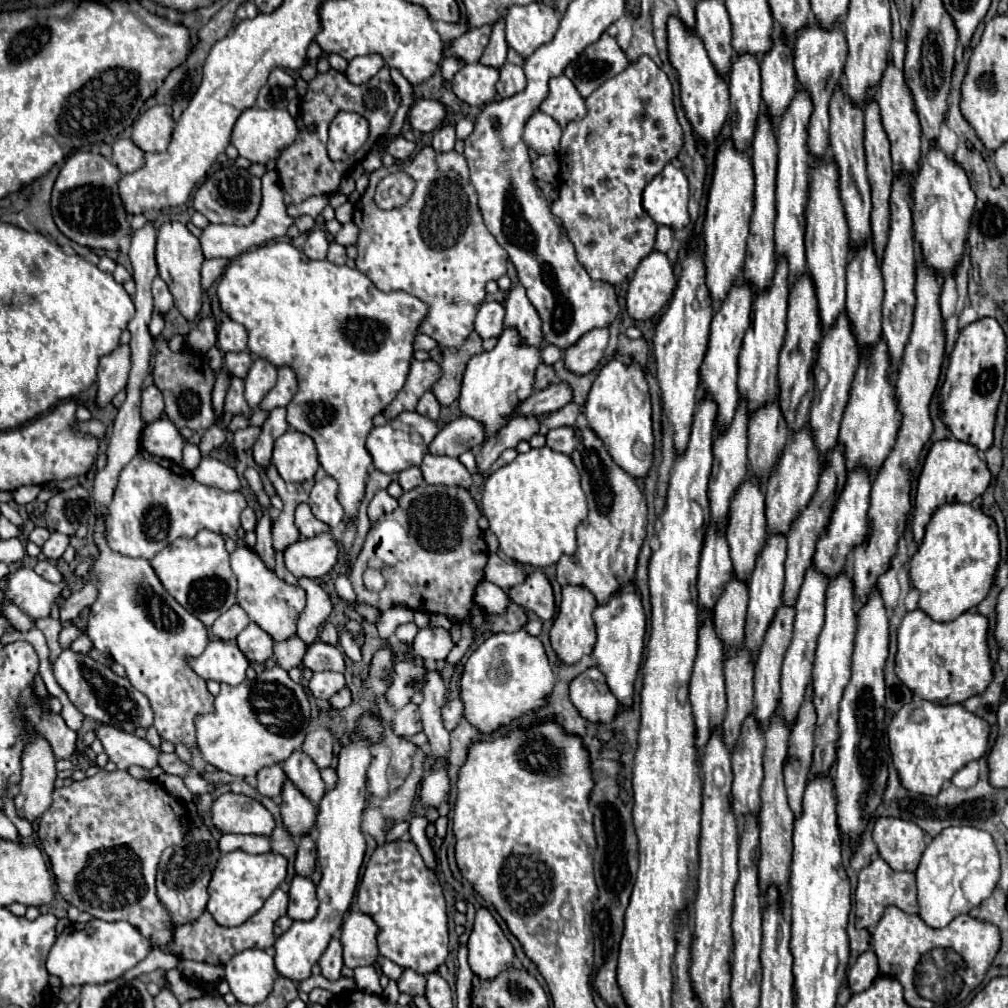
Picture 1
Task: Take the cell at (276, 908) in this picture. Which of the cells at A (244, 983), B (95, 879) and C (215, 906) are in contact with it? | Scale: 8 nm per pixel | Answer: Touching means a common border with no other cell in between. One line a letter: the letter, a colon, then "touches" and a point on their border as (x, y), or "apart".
A: touches (248, 949)
B: touches (171, 939)
C: touches (246, 919)

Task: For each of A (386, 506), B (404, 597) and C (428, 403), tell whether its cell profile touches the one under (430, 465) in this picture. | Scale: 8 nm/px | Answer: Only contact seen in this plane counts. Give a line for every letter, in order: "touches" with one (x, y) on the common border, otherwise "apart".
A: apart
B: touches (447, 485)
C: apart

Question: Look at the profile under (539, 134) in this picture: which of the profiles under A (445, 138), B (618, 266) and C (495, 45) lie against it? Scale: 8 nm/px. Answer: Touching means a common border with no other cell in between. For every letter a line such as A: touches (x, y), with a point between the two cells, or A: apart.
A: apart
B: touches (560, 142)
C: apart

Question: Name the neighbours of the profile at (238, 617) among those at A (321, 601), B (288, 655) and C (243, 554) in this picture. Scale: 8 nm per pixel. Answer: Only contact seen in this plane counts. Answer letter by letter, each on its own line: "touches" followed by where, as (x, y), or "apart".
A: apart
B: apart
C: touches (244, 611)

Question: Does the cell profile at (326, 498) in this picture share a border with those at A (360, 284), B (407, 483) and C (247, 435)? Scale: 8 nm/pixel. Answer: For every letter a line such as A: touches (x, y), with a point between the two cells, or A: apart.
A: touches (336, 493)
B: apart
C: apart

